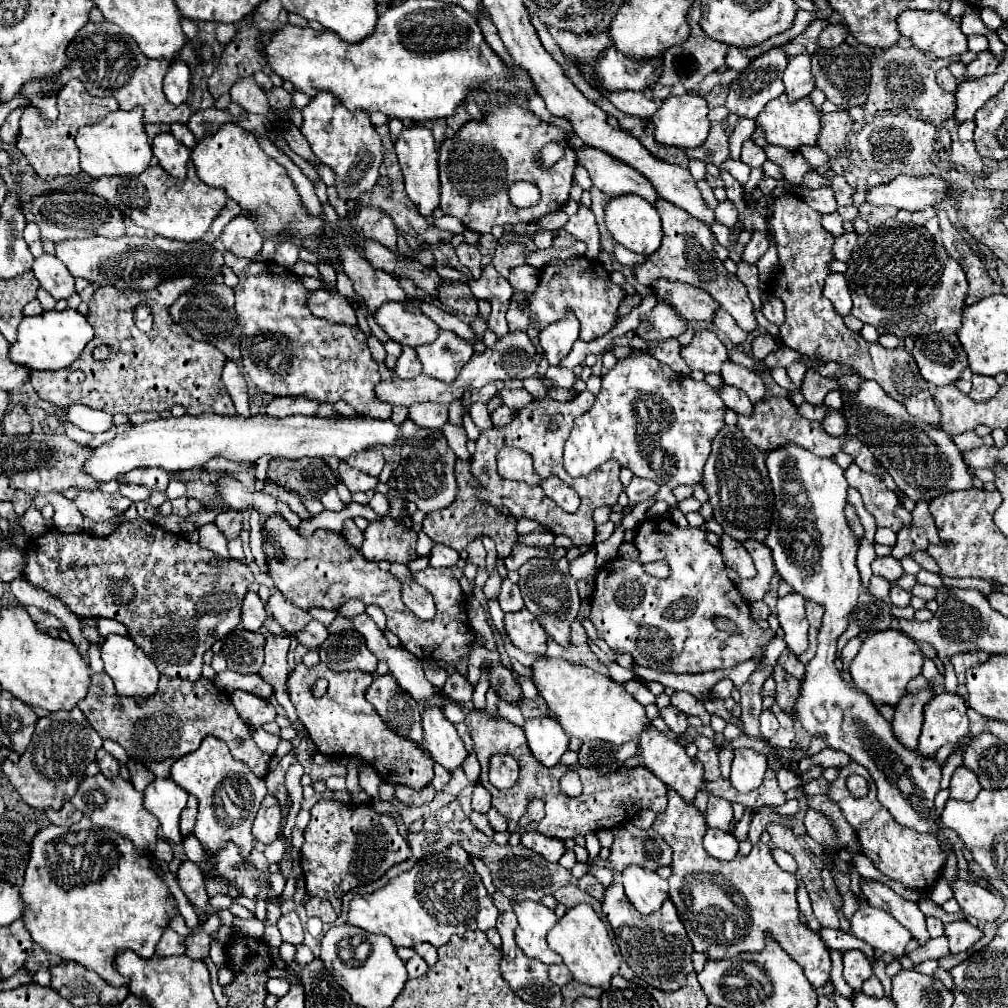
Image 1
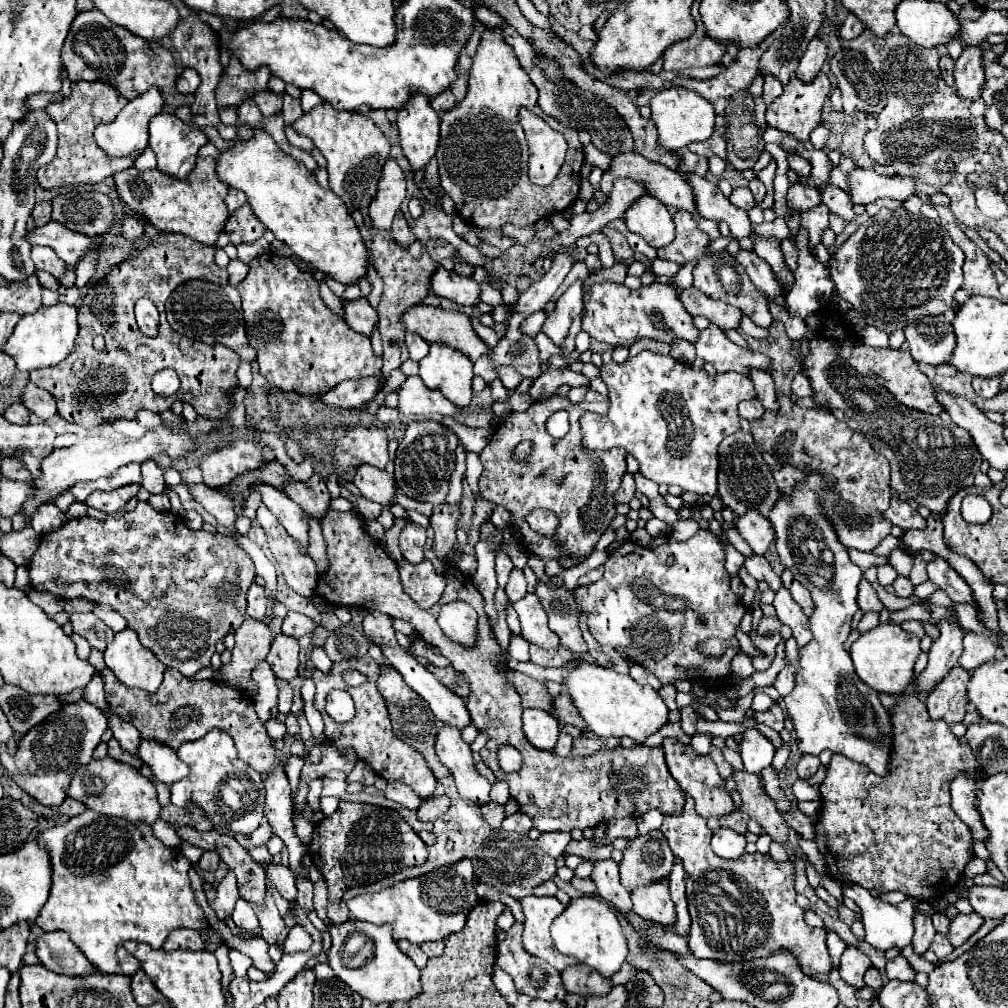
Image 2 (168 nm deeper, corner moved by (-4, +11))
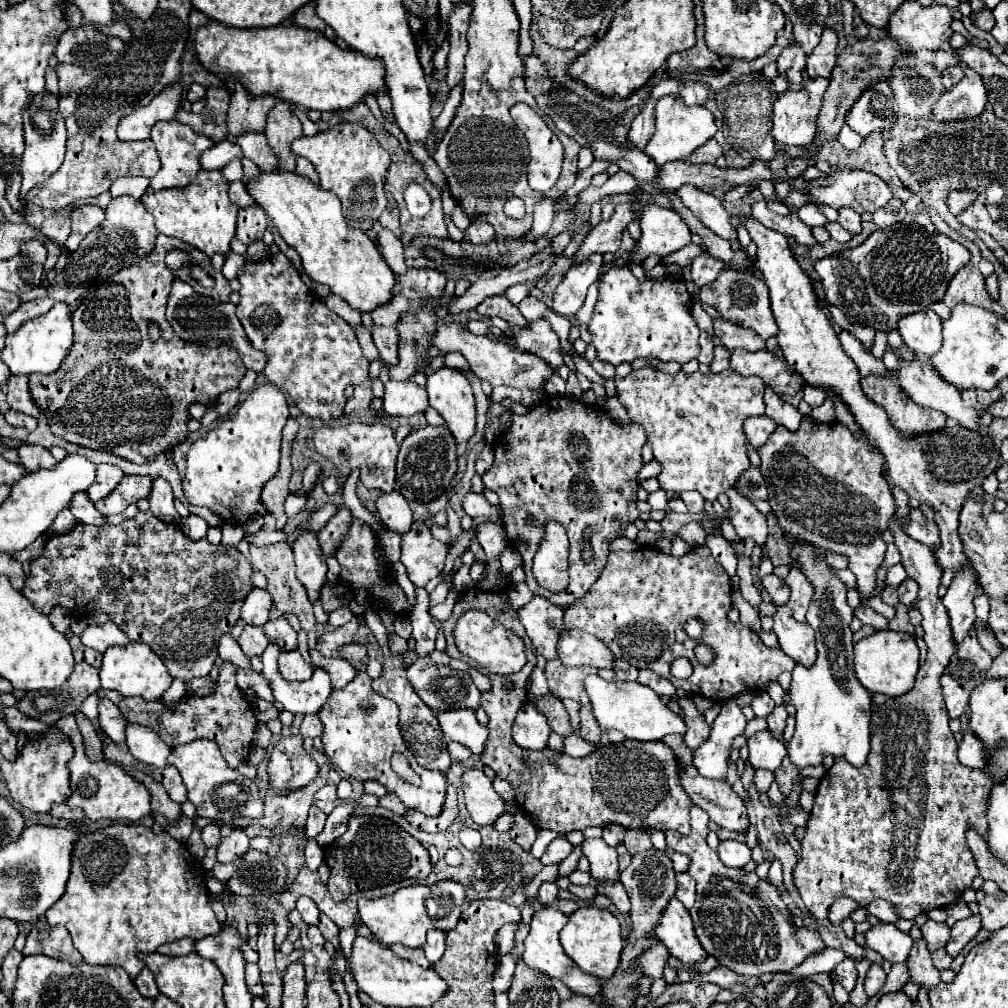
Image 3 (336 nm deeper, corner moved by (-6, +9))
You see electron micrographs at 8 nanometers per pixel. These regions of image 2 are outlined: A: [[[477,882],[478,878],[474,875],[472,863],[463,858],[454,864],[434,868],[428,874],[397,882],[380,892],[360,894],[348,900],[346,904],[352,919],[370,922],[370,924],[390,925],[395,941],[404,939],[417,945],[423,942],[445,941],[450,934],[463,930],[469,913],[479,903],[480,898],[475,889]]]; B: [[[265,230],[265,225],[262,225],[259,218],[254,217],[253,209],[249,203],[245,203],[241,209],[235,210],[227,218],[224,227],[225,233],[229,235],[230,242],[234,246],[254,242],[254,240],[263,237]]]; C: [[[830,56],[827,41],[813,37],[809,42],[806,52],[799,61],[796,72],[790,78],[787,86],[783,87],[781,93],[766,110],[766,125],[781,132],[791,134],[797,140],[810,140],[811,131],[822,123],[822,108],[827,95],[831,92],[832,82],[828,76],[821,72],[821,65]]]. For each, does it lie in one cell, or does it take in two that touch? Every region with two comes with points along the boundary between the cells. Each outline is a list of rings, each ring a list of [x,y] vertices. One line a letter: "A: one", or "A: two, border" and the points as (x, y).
A: one
B: one
C: two, border (820, 70), (810, 82), (806, 83), (800, 81), (795, 74)

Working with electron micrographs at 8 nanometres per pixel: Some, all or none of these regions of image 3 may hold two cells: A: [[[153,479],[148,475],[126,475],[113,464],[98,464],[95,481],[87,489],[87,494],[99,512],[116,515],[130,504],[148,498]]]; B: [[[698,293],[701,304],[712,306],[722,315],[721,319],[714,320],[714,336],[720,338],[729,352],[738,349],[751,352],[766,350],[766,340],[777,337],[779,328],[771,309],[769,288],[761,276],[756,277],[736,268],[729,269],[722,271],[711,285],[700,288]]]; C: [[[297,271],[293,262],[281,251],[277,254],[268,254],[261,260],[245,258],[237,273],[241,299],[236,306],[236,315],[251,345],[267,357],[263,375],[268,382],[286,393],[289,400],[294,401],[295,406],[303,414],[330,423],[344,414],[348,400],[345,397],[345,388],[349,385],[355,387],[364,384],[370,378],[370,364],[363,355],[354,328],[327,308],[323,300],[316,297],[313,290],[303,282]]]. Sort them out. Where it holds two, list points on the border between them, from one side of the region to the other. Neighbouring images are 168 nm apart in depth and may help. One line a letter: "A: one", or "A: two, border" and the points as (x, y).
A: two, border (126, 475), (106, 496), (96, 503)
B: two, border (721, 318), (750, 327), (765, 340)
C: one

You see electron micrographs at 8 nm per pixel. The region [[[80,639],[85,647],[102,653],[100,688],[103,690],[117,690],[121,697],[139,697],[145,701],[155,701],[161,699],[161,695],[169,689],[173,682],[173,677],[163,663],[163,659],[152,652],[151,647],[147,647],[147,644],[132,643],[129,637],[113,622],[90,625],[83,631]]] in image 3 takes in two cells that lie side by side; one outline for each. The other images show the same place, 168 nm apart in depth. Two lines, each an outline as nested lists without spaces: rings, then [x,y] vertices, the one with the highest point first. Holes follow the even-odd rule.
[[[107,621],[100,625],[90,625],[80,636],[85,647],[93,648],[96,652],[105,653],[110,646],[128,646],[132,643],[129,637],[115,623]]]
[[[129,643],[128,646],[110,646],[102,653],[102,666],[100,666],[100,688],[103,690],[117,690],[121,697],[139,697],[145,701],[161,699],[171,686],[173,677],[167,666],[158,654],[152,652],[151,647],[144,643]]]

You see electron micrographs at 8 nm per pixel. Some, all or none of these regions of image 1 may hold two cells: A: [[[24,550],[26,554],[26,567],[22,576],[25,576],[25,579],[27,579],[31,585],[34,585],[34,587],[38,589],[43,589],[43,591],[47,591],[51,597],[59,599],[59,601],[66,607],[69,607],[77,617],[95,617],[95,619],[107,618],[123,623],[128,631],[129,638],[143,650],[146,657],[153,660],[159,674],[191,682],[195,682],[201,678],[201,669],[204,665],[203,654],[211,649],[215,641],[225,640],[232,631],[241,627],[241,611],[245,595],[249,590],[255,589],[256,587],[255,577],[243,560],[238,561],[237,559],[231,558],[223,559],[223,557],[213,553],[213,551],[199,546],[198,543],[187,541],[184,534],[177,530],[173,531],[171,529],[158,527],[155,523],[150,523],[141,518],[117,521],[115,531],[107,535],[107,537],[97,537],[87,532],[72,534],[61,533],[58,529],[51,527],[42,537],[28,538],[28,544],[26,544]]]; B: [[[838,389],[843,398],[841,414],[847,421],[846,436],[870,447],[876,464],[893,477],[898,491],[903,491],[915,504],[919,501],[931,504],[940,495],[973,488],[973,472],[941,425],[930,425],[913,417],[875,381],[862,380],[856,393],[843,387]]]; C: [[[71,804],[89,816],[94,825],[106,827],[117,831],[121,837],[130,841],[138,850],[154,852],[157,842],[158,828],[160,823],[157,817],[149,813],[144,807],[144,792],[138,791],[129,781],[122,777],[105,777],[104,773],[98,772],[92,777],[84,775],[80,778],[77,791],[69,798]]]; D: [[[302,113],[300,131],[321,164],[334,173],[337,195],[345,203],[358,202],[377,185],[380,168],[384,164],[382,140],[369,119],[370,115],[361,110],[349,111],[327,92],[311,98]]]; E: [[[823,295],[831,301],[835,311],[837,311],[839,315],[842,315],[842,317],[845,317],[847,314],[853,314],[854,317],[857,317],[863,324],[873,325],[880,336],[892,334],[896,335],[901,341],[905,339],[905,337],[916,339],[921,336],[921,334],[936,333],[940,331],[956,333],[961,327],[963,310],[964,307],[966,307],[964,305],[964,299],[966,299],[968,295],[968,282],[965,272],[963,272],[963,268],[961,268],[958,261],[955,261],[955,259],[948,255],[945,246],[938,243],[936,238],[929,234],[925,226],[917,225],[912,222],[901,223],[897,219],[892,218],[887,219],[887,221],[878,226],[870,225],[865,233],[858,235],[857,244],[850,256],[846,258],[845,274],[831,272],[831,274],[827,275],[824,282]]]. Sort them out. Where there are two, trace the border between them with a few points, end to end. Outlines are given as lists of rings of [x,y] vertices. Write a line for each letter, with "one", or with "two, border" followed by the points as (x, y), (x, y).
A: one
B: one
C: one
D: one
E: two, border (844, 274), (845, 284), (851, 298), (850, 313)

